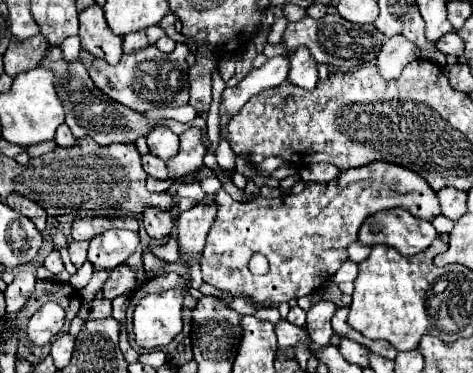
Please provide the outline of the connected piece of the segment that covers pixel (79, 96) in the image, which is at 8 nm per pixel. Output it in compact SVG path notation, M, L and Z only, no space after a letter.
M52 47L48 51L48 59L42 61L42 65L46 69L54 71L56 77L56 93L64 105L64 113L66 113L66 125L70 127L74 137L92 137L96 139L100 145L108 145L108 143L122 143L122 141L136 141L138 137L146 137L152 127L148 125L150 119L146 119L144 115L126 109L124 105L112 101L110 97L106 97L104 93L100 93L90 75L88 69L76 59L76 61L64 61L62 59L62 49L60 47Z

